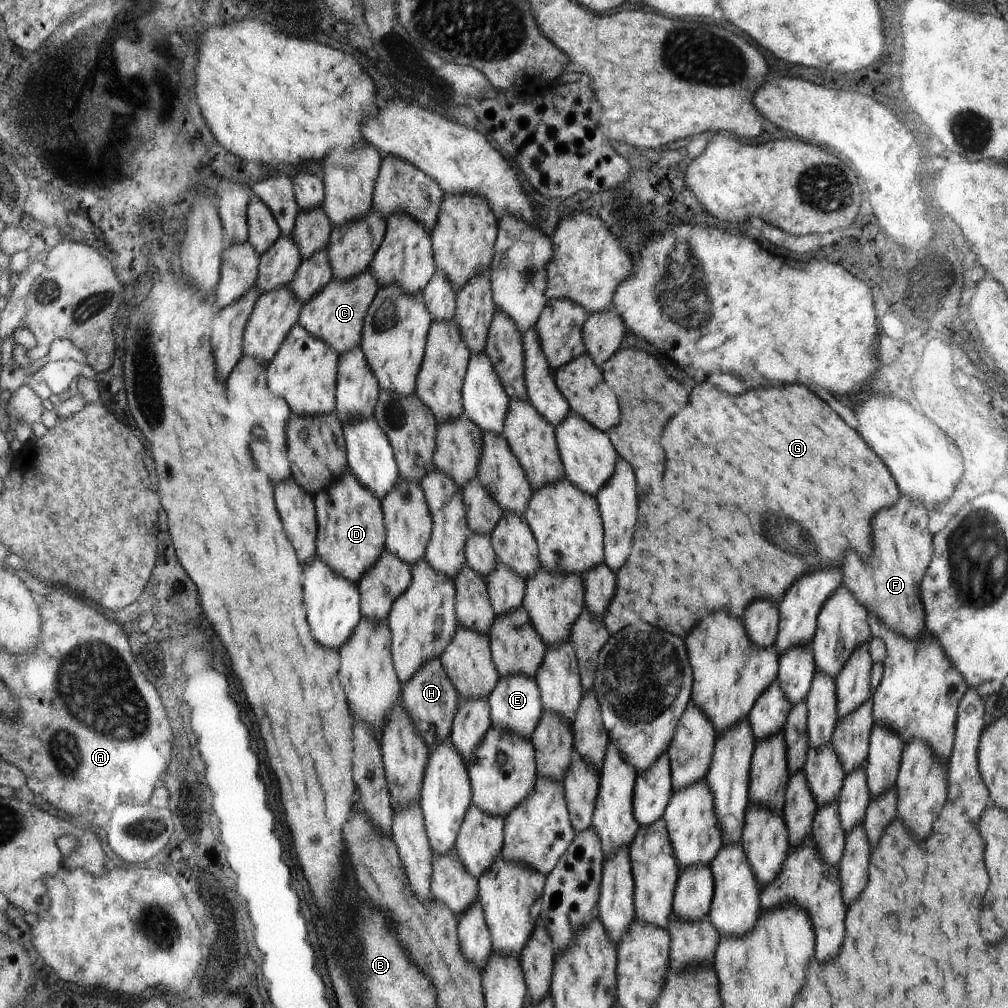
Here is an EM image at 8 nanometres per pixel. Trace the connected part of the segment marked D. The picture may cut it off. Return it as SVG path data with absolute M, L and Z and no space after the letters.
M350 466L338 483L313 491L318 517L318 554L339 575L357 582L382 556L386 546L386 520L382 501L354 476Z

